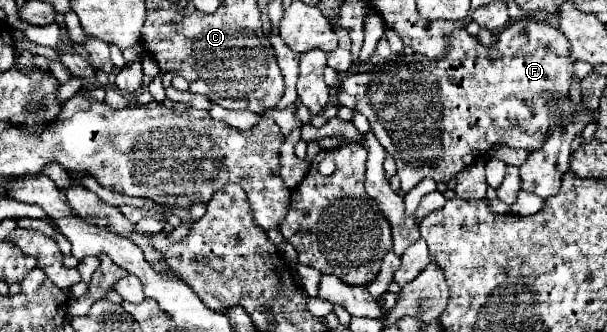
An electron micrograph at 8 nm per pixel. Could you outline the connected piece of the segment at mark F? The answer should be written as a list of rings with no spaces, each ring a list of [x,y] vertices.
[[[518,20],[502,28],[502,34],[496,36],[492,46],[482,46],[466,30],[452,32],[448,42],[450,46],[444,58],[430,60],[418,54],[396,54],[384,64],[378,64],[376,70],[352,74],[340,82],[338,102],[346,108],[356,108],[368,118],[372,132],[396,160],[402,194],[425,177],[434,182],[450,182],[460,168],[474,164],[496,144],[508,144],[510,148],[528,152],[542,148],[542,140],[550,134],[550,112],[554,110],[550,96],[568,96],[570,84],[576,78],[566,36],[536,20]]]

